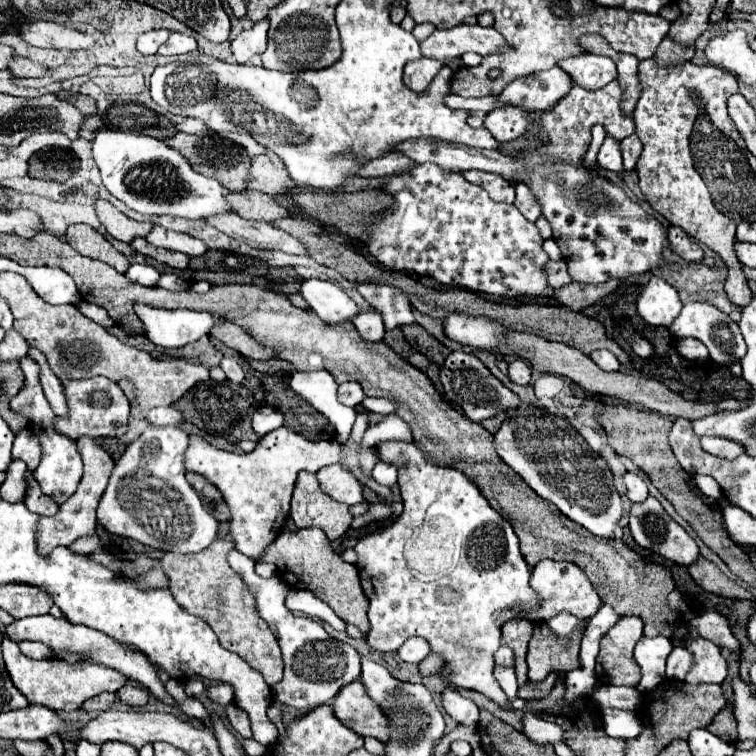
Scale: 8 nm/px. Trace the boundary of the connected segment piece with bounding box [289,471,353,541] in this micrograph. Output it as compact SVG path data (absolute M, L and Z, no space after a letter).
M301 471L297 477L289 515L299 529L301 527L323 529L329 541L339 539L353 521L349 507L325 495L319 487L317 475L307 471Z

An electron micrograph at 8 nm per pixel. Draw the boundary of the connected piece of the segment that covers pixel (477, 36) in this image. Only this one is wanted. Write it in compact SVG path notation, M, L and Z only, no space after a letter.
M465 23L453 29L435 31L425 41L421 41L421 53L425 57L441 61L443 65L449 65L449 61L461 57L467 51L489 55L499 49L507 49L507 43L503 35L499 35L499 31L495 31L493 27Z

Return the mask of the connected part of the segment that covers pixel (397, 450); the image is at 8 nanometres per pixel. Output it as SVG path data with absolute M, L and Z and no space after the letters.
M385 441L385 443L379 443L375 447L377 451L377 457L383 459L385 463L391 463L399 469L399 489L401 489L401 497L403 497L403 513L387 527L383 527L381 531L377 533L369 533L365 537L359 539L359 543L355 545L355 553L357 553L357 569L359 569L359 575L361 575L361 587L369 599L369 623L371 623L371 631L367 635L367 643L381 651L381 653L389 653L389 651L397 651L407 639L409 635L417 635L417 637L423 637L429 641L431 645L431 653L437 653L441 655L443 659L443 665L445 665L445 679L449 683L453 683L455 687L461 687L461 689L473 689L473 691L479 691L487 697L491 697L495 703L499 703L503 709L511 709L511 703L507 701L507 695L503 693L503 689L499 687L497 679L493 677L493 655L495 651L501 647L501 631L495 627L495 611L499 609L515 609L515 611L531 611L531 607L535 607L539 601L535 597L535 593L529 589L529 575L531 575L531 567L525 563L521 551L519 551L519 539L515 535L515 531L511 529L511 523L507 519L503 519L491 505L489 501L485 499L485 495L479 491L477 483L473 483L471 479L467 479L467 475L459 469L445 469L445 467L437 467L431 459L425 457L425 453L415 445L415 441L407 443L407 441Z

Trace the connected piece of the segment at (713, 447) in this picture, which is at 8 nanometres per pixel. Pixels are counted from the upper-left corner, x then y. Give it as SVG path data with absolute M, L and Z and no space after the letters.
M703 437L701 449L709 451L711 455L723 457L723 459L737 459L745 451L739 447L739 443L731 443L729 439L715 439L715 437Z

